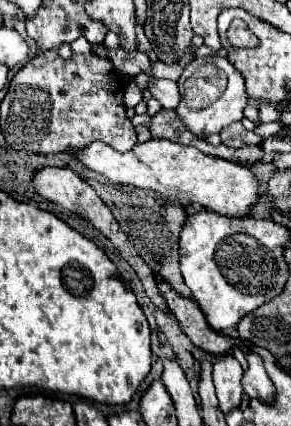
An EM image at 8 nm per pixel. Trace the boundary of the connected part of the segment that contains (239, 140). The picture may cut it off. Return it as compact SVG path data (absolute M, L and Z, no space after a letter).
M241 123L227 125L219 137L229 149L243 149L243 147L251 147L251 145L263 145L263 141L265 141L255 131L247 131Z

